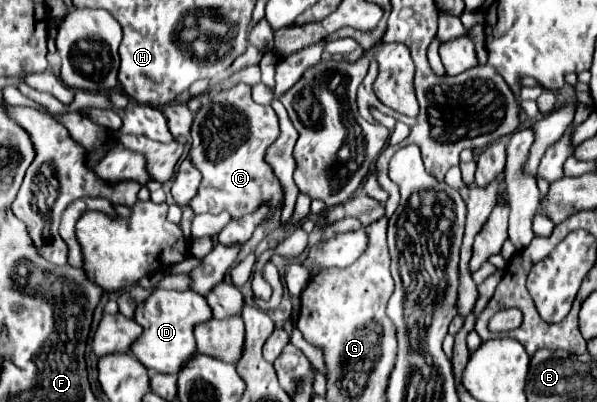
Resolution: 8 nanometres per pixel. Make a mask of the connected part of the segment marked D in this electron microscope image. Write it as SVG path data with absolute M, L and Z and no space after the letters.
M157 289L153 297L147 297L135 313L135 321L143 327L143 335L133 341L133 347L129 349L131 355L135 355L149 371L157 373L177 373L179 367L195 355L195 337L193 327L201 321L207 321L211 317L211 309L205 301L205 297L193 293L193 291L167 291Z

